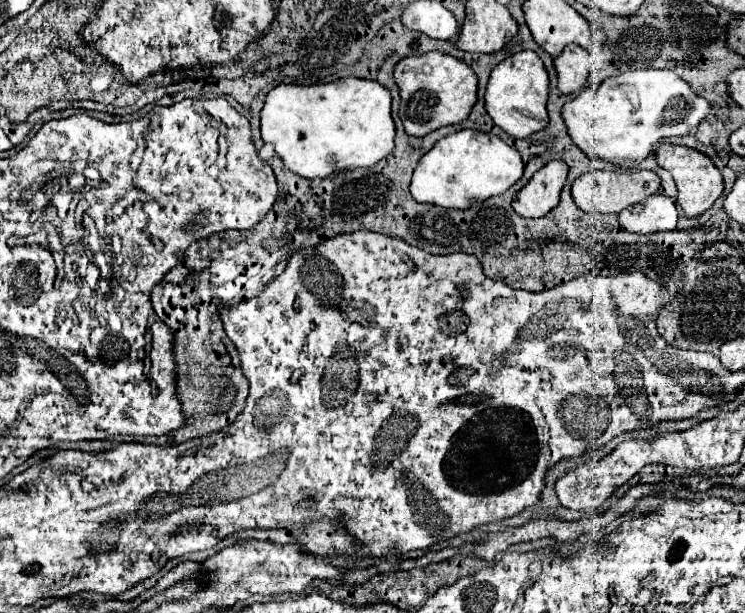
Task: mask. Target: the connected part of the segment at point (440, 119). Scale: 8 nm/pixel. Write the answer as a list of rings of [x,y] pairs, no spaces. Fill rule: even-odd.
[[[430,51],[426,55],[402,59],[394,67],[394,79],[400,87],[402,97],[400,119],[404,123],[404,129],[414,137],[428,135],[446,125],[462,123],[476,103],[476,73],[466,63],[440,51]]]

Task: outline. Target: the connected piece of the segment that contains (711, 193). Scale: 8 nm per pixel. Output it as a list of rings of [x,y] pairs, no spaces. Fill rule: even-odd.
[[[660,145],[658,151],[656,151],[656,159],[658,159],[658,165],[664,167],[676,181],[676,187],[678,187],[678,205],[684,209],[684,213],[688,217],[700,217],[704,211],[708,211],[714,201],[722,195],[724,191],[724,181],[722,181],[722,175],[720,171],[716,169],[716,165],[712,163],[712,159],[696,149],[690,149],[690,147],[676,147],[676,145]]]

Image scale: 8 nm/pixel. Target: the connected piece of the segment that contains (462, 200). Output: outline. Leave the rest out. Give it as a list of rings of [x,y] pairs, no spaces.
[[[462,129],[442,137],[416,165],[410,193],[418,203],[434,203],[446,209],[468,209],[488,197],[500,195],[522,177],[524,165],[520,153],[500,137]]]

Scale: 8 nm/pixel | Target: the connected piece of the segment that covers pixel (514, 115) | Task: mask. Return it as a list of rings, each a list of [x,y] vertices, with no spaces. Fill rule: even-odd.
[[[518,51],[492,69],[484,95],[486,111],[500,129],[504,129],[516,139],[524,139],[544,129],[548,123],[548,85],[550,81],[542,59],[534,51]]]

